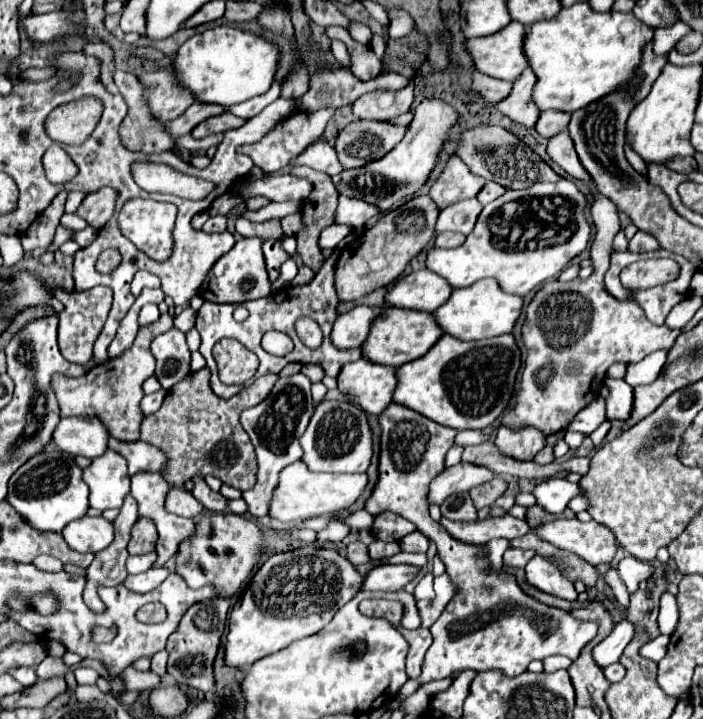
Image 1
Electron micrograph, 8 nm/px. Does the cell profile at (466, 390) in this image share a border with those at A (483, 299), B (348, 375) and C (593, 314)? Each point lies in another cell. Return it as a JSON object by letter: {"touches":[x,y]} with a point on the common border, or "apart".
{"A":{"touches":[476,339]},"B":{"touches":[396,386]},"C":{"touches":[509,407]}}

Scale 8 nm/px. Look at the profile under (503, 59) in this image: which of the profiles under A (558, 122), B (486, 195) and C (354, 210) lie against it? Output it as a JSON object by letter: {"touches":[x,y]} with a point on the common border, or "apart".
{"A":"apart","B":"apart","C":"apart"}

